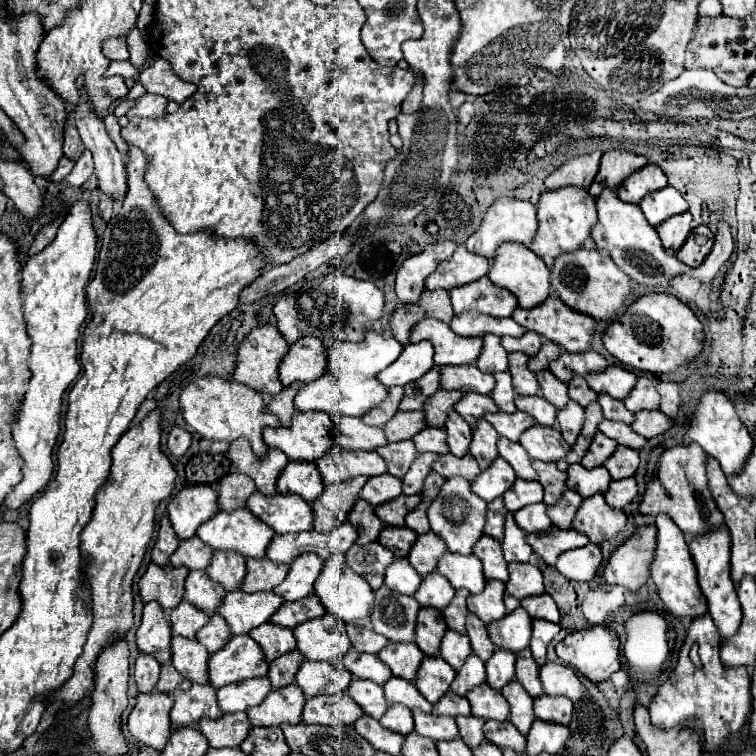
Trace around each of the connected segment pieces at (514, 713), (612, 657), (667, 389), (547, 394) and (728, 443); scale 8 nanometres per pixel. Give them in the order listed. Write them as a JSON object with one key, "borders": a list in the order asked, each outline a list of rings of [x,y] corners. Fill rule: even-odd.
{"borders":[[[[511,680],[509,684],[505,684],[501,688],[501,694],[507,698],[507,702],[511,706],[509,720],[513,722],[513,726],[521,734],[527,734],[533,720],[535,720],[535,716],[533,716],[533,698],[525,692],[525,688],[517,680]]],[[[589,626],[571,632],[555,650],[567,666],[573,666],[595,684],[607,680],[621,668],[619,638],[607,626]]],[[[657,382],[657,390],[661,394],[661,404],[659,404],[659,410],[671,418],[677,416],[677,410],[679,410],[679,388],[675,382]]],[[[549,370],[545,372],[537,372],[537,382],[539,388],[543,392],[543,398],[549,400],[555,408],[563,408],[569,402],[569,394],[567,394],[567,384],[557,380],[557,376],[553,376]]],[[[705,392],[689,420],[689,428],[685,432],[685,444],[697,442],[709,456],[713,456],[725,476],[733,476],[739,472],[739,468],[743,468],[749,452],[753,450],[753,438],[749,434],[749,430],[745,428],[745,424],[739,420],[739,414],[733,406],[733,402],[721,394],[721,392]]]]}

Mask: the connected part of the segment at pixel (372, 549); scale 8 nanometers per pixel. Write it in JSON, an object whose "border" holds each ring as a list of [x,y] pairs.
{"border":[[[377,542],[367,546],[353,544],[346,553],[348,566],[363,576],[373,590],[377,590],[383,584],[385,568],[393,562],[393,558],[393,552],[389,552],[385,546]]]}

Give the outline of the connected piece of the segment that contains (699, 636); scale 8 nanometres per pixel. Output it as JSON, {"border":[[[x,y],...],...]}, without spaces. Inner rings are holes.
{"border":[[[709,612],[691,620],[673,676],[667,678],[667,682],[657,688],[657,694],[649,704],[651,720],[659,728],[671,728],[689,718],[699,718],[705,730],[705,750],[721,746],[733,732],[741,730],[751,712],[751,690],[749,690],[747,668],[725,668],[725,664],[721,664],[719,658],[719,646],[721,646],[721,634],[713,624]],[[695,642],[701,658],[699,668],[689,658],[689,650]]]}

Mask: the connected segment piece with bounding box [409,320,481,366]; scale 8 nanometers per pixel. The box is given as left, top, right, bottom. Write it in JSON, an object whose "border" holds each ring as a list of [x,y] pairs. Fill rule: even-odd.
{"border":[[[419,320],[413,326],[409,342],[417,344],[421,340],[429,340],[433,344],[437,366],[469,364],[481,354],[479,338],[461,338],[445,322],[437,320]]]}

